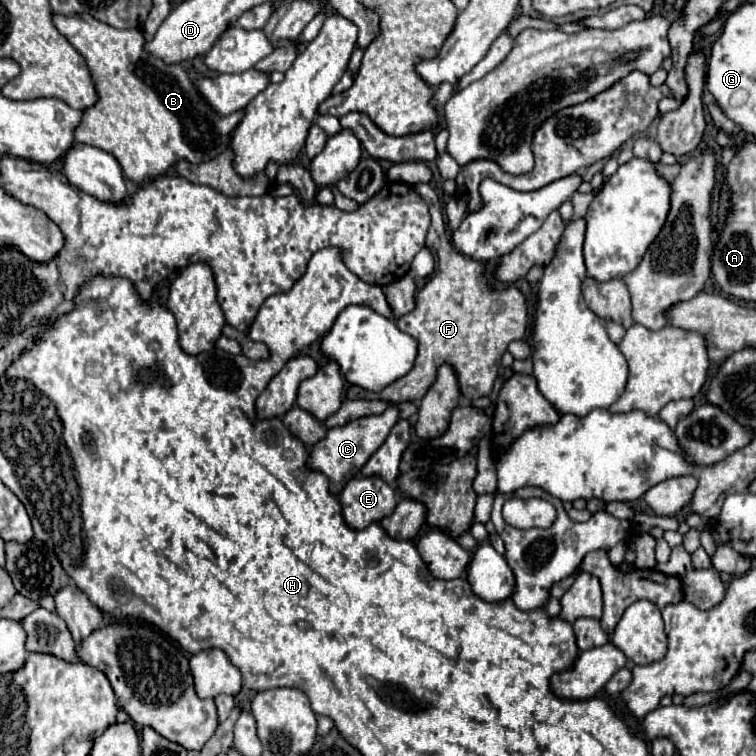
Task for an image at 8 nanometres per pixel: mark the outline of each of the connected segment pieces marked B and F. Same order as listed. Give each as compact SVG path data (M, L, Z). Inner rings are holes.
M54 13L52 21L86 59L98 95L98 101L82 113L74 137L76 141L112 153L122 165L126 179L144 183L162 175L180 159L202 163L228 149L230 133L244 113L236 111L226 117L216 115L190 83L182 65L166 65L144 51L142 31L120 31L100 23L88 13Z
M418 183L414 191L426 201L430 207L430 229L426 233L426 247L436 251L438 255L438 273L434 273L426 285L416 295L414 311L402 315L396 325L400 331L408 333L418 341L418 357L410 373L384 387L382 391L364 391L360 387L348 387L348 399L382 399L390 403L414 401L422 399L428 387L436 379L436 371L440 365L448 363L454 367L460 393L464 399L478 399L490 395L496 375L498 363L510 341L522 339L528 325L526 301L524 295L516 287L508 287L502 291L488 289L484 281L484 265L472 259L462 257L448 241L444 233L442 219L442 201L432 185Z

